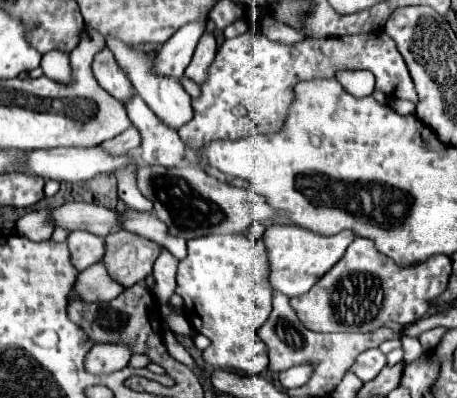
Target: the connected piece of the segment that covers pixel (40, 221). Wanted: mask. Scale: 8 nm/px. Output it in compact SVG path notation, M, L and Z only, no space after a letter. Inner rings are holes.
M50 209L32 211L18 219L16 229L20 235L28 237L30 241L46 241L50 239L54 227L50 227Z

